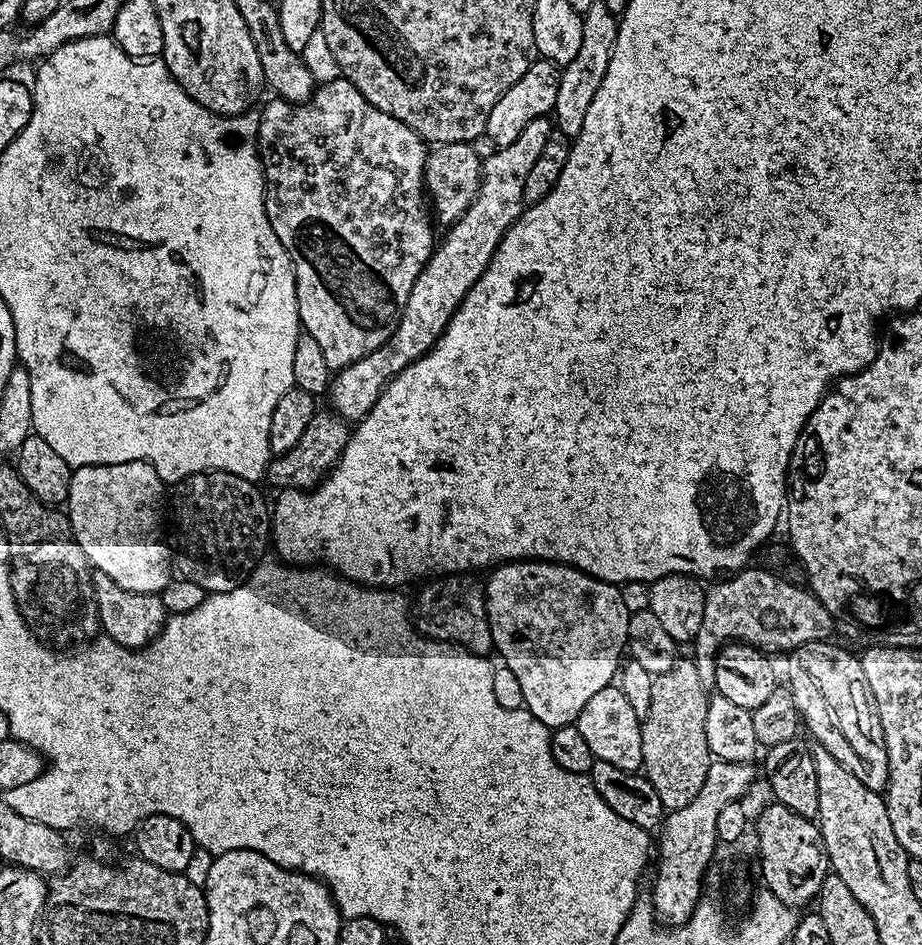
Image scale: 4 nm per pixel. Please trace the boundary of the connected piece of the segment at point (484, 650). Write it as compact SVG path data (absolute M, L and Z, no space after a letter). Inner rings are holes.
M445 574L429 579L423 585L425 588L417 594L416 604L414 600L411 605L410 616L414 621L416 631L421 636L427 636L430 640L442 640L446 644L459 644L474 653L475 656L488 656L493 651L493 646L488 611L484 601L484 590L481 581L472 579L476 578L468 574Z

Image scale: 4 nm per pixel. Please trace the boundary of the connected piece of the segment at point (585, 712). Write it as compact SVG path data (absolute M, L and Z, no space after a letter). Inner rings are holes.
M609 686L598 690L586 706L582 706L582 714L576 719L578 734L590 746L593 757L602 762L610 762L610 766L618 766L618 770L627 772L640 772L643 769L642 762L642 734L640 733L640 721L642 717L634 714L626 694L618 686Z

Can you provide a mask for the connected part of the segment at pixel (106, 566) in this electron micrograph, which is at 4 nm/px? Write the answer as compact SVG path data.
M144 460L82 466L81 468L75 469L70 478L70 494L66 501L66 515L72 527L74 538L78 542L78 546L82 546L82 550L86 554L86 558L93 569L102 574L106 574L106 578L114 578L114 582L118 582L118 586L122 586L122 590L126 590L127 592L159 594L168 585L168 581L173 579L174 564L170 559L170 544L169 541L168 544L164 541L164 532L160 529L164 524L164 491L166 491L166 485L162 478L158 478L158 470L154 470L154 466L146 463Z

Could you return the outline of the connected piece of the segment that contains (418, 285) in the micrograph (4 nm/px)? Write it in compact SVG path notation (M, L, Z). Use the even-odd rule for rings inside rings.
M539 116L534 118L534 122L527 124L526 130L522 130L522 134L518 134L518 138L514 138L514 142L510 142L510 146L496 148L492 150L489 156L483 157L480 185L474 202L445 231L448 233L445 234L444 241L441 244L439 241L433 247L432 256L424 264L424 269L420 271L418 278L414 278L410 298L406 298L406 310L402 314L400 324L394 330L394 334L390 334L390 338L386 342L382 342L382 346L378 346L378 350L366 354L366 358L358 358L358 362L339 369L331 377L326 400L332 403L330 405L331 411L341 420L345 422L360 421L372 409L374 402L378 402L384 387L399 372L406 370L406 366L418 362L418 358L425 356L436 345L438 338L446 330L450 318L464 301L466 293L472 289L474 282L478 282L478 278L482 278L482 274L490 266L490 262L502 242L504 232L510 230L510 226L515 220L520 219L520 214L526 207L524 202L526 174L530 174L530 166L534 166L534 162L538 162L538 154L542 154L542 146L546 146L546 142L553 135L553 132L553 121L548 116Z

